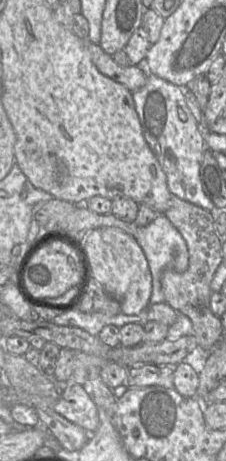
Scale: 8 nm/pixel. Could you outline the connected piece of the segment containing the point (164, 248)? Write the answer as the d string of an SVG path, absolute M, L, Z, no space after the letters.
M158 214L147 226L136 232L136 241L143 249L152 274L152 293L149 305L165 302L161 289L161 275L165 269L182 273L189 266L189 253L178 229L164 215Z

